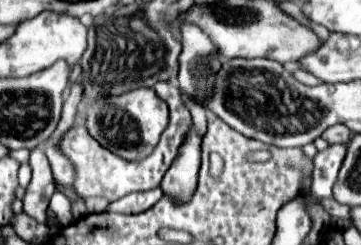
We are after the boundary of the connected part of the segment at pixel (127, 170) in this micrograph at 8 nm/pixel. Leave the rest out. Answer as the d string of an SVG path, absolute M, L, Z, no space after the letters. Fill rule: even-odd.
M162 81L162 83L156 83L154 85L154 91L158 93L160 99L166 101L166 105L170 107L170 123L166 127L166 131L162 133L160 137L160 143L154 147L154 151L142 159L142 161L126 161L126 159L120 159L118 155L110 153L108 149L104 149L88 131L86 127L72 127L68 129L58 147L62 151L64 157L68 157L74 165L74 189L76 193L82 197L82 199L88 199L88 197L106 197L108 201L116 201L128 193L134 193L134 191L148 191L148 189L156 189L164 177L164 173L172 167L172 163L176 161L178 157L178 151L180 147L184 145L186 141L186 135L190 131L190 125L192 125L192 117L190 117L190 111L182 99L182 93L180 89L176 87L176 83L168 83L168 81Z

